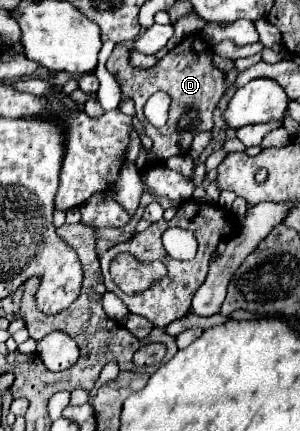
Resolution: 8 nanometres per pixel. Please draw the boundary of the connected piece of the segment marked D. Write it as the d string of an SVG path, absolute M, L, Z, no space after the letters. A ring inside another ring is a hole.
M190 34L150 70L134 68L130 64L128 54L130 50L126 44L116 44L114 52L106 60L106 70L116 78L118 84L122 84L124 96L132 98L134 104L144 104L156 90L164 90L172 100L170 118L166 126L154 128L150 122L140 120L144 124L146 134L154 140L152 148L158 154L158 162L166 162L174 154L188 152L190 142L196 136L196 126L198 126L198 134L212 130L212 112L226 90L226 74L212 64L212 56L214 56L212 46L200 34Z

